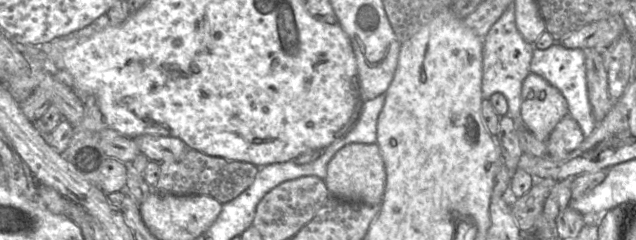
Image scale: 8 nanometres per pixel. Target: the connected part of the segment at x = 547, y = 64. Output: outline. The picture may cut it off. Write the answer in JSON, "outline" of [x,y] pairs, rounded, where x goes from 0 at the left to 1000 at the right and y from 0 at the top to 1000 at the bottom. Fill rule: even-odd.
{"outline":[[[877,175],[855,208],[840,200],[833,300],[849,313],[884,388],[893,433],[895,479],[909,508],[920,575],[926,571],[939,508],[925,408],[920,208],[890,200]]]}

